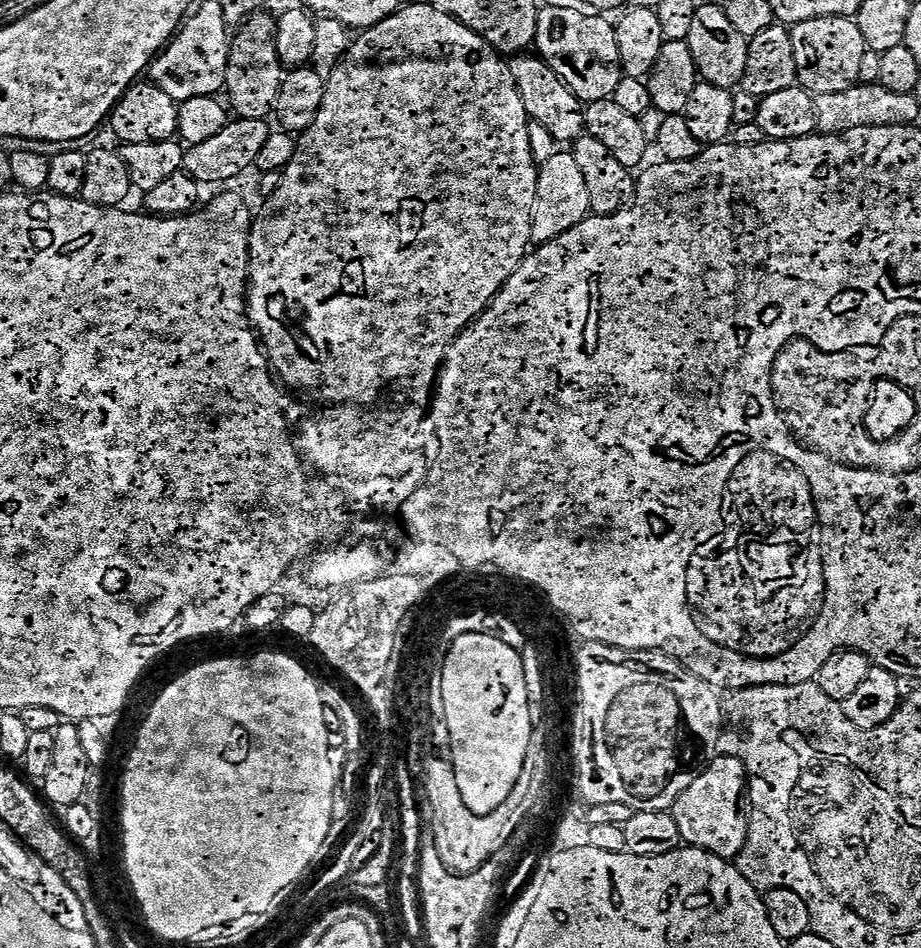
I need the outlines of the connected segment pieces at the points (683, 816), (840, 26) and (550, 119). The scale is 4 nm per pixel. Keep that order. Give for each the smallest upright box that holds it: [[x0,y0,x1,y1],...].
[[671,756,748,862],[791,16,869,96],[510,54,585,146]]

